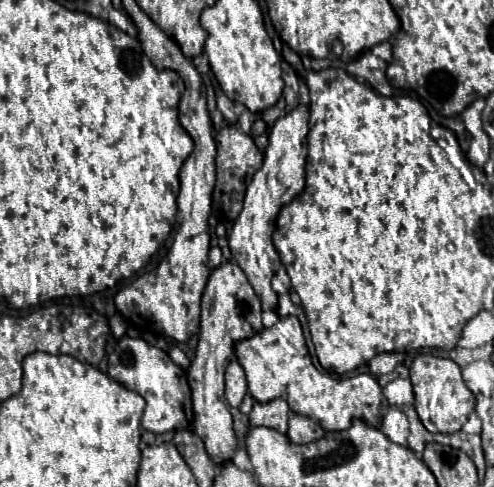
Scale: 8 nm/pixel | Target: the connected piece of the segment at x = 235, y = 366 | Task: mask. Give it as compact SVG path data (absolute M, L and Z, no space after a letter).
M236 358L230 360L228 368L226 368L226 400L230 406L240 406L242 398L248 392L248 384L246 384L246 374L242 370L242 366L238 364Z

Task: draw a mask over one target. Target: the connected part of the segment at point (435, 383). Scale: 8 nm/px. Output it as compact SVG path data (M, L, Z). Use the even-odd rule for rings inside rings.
M418 354L410 366L410 380L414 386L414 396L416 396L414 408L416 408L422 424L426 426L426 430L432 434L458 432L462 428L462 424L468 420L468 414L474 410L474 404L476 404L474 394L466 388L464 380L462 380L460 366L450 358Z

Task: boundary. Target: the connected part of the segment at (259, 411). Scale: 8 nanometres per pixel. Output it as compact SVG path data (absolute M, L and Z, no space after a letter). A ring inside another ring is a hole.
M276 398L264 404L256 402L248 416L248 422L250 426L266 426L284 434L288 430L288 416L290 416L290 408L286 400Z

